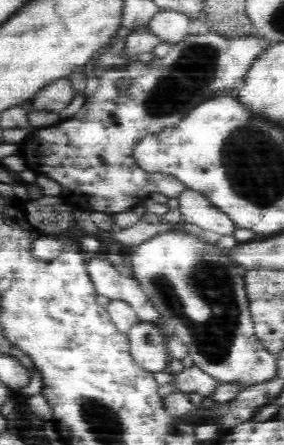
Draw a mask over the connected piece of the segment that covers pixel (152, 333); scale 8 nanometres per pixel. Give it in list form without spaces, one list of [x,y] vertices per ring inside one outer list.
[[[139,323],[132,325],[126,333],[133,359],[143,369],[153,372],[169,371],[170,354],[167,341],[157,325],[153,323]]]

